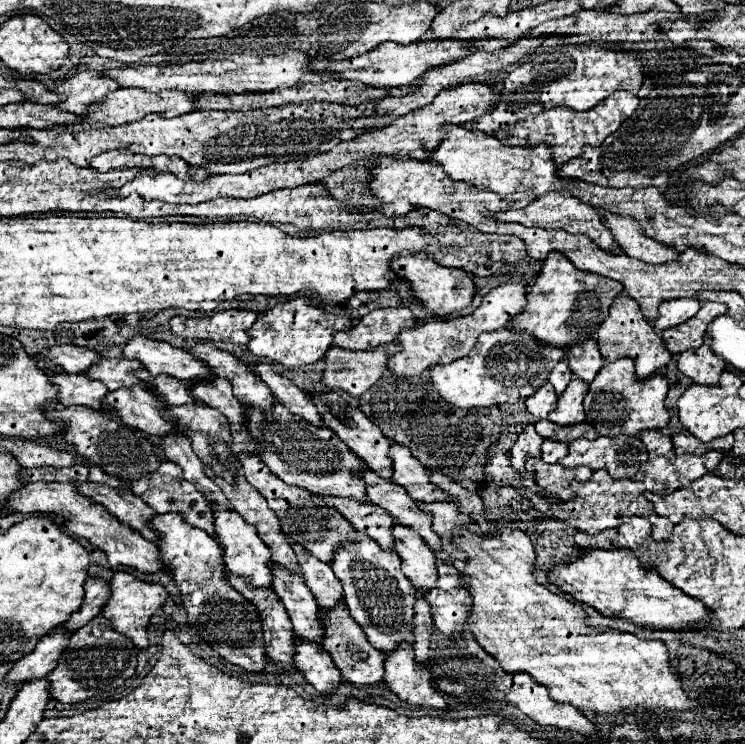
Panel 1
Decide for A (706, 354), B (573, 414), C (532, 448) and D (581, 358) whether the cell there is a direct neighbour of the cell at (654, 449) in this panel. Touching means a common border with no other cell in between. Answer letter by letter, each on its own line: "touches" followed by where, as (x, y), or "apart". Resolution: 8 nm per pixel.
A: apart
B: apart
C: apart
D: apart

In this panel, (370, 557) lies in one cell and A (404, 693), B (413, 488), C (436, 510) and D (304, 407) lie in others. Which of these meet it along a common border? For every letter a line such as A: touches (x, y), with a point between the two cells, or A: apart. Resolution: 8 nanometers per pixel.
A: touches (396, 646)
B: apart
C: apart
D: apart

